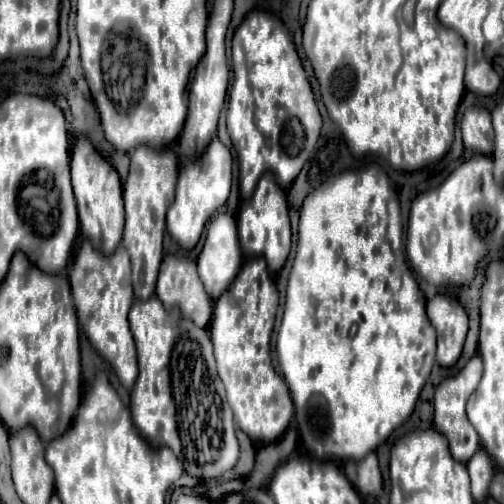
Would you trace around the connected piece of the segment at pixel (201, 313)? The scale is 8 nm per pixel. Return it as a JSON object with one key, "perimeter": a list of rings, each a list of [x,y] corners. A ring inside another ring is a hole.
{"perimeter":[[[166,254],[166,258],[162,260],[160,266],[160,274],[158,274],[158,284],[156,284],[156,296],[162,300],[162,304],[170,310],[172,306],[178,306],[184,318],[190,318],[196,326],[206,328],[212,312],[214,312],[214,302],[212,298],[206,294],[202,280],[198,278],[198,270],[196,270],[196,262],[186,258],[186,256],[178,256],[178,254]]]}

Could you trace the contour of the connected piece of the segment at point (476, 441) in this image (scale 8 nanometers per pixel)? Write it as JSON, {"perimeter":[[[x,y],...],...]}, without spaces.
{"perimeter":[[[474,354],[458,374],[444,378],[434,394],[434,426],[446,436],[452,456],[460,462],[468,462],[474,456],[474,452],[480,448],[480,438],[476,436],[476,430],[466,418],[466,400],[476,390],[480,376],[482,376],[482,358],[480,354]]]}

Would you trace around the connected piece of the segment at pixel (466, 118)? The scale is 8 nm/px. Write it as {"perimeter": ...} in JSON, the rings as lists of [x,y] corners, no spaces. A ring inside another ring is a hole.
{"perimeter":[[[472,106],[462,116],[462,138],[464,146],[478,154],[492,154],[492,122],[490,112],[484,106]]]}

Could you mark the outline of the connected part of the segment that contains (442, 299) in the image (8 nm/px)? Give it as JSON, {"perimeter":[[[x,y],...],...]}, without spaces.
{"perimeter":[[[436,294],[432,300],[428,300],[426,308],[428,318],[438,332],[436,362],[440,366],[454,366],[466,340],[468,314],[456,298],[446,294]]]}

